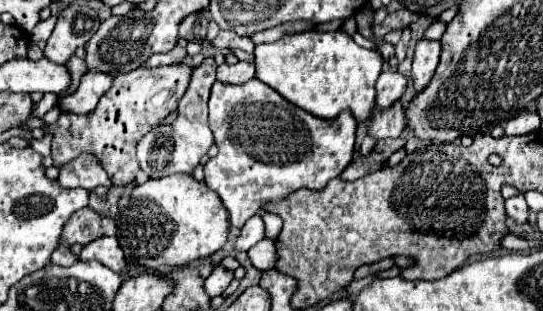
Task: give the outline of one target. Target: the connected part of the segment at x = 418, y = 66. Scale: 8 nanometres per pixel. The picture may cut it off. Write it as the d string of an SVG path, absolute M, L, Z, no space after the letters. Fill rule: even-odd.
M420 40L416 44L416 54L412 64L412 84L416 92L422 92L430 84L438 60L440 60L440 42Z

